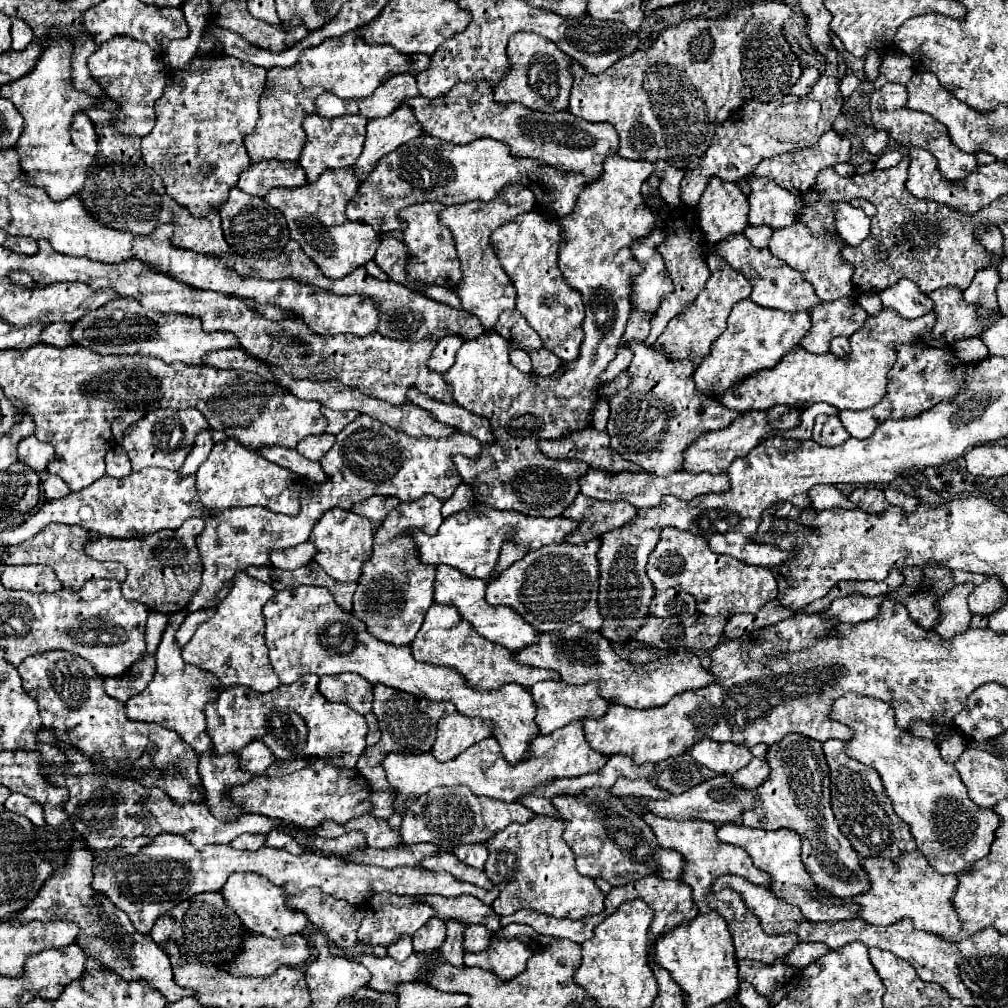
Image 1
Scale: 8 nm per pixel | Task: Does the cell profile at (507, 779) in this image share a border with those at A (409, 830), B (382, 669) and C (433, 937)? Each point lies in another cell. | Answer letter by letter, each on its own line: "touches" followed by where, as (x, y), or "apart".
A: touches (471, 792)
B: touches (502, 751)
C: apart

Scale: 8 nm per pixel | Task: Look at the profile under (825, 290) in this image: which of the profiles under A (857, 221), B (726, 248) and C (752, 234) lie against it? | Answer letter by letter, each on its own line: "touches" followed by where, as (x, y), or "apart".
A: touches (842, 236)
B: touches (796, 271)
C: touches (770, 238)

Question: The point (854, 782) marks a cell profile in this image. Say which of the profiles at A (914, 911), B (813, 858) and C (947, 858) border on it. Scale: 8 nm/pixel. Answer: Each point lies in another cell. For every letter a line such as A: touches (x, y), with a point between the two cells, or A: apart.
A: touches (888, 858)
B: touches (832, 808)
C: touches (885, 792)

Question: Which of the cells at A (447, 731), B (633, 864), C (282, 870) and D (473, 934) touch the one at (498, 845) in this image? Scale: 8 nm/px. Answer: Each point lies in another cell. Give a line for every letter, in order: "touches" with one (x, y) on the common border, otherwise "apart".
A: apart
B: touches (573, 853)
C: touches (497, 894)
D: apart

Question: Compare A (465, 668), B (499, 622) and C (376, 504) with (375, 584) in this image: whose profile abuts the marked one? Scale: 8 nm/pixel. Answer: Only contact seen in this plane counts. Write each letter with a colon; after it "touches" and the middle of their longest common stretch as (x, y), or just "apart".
A: touches (422, 623)
B: touches (433, 584)
C: touches (389, 513)

